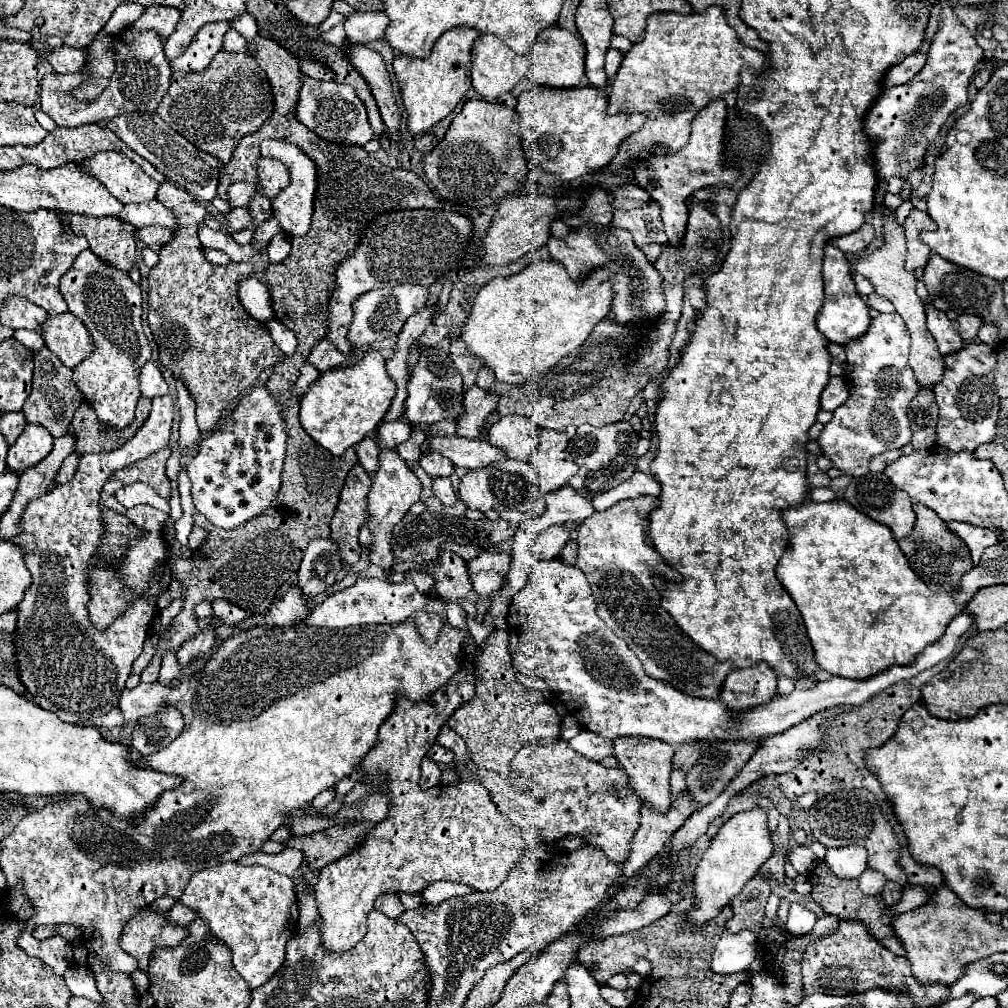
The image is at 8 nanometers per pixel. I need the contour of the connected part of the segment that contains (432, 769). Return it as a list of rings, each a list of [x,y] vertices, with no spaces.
[[[423,757],[421,761],[421,787],[429,789],[441,783],[441,769],[435,761],[429,761],[427,757]]]

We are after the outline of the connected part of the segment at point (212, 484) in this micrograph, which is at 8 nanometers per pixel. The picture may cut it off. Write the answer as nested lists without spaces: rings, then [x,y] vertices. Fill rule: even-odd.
[[[255,387],[241,399],[231,419],[225,419],[201,441],[199,453],[187,465],[195,509],[221,529],[235,529],[263,513],[281,487],[285,441],[287,433],[277,399],[265,387]]]

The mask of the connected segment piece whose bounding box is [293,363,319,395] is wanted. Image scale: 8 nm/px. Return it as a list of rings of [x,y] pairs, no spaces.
[[[305,363],[303,367],[301,367],[301,377],[297,379],[297,387],[295,387],[295,391],[293,393],[301,393],[301,395],[305,395],[307,393],[307,389],[309,389],[309,385],[315,381],[319,377],[319,371],[317,371],[317,367],[315,365],[309,365],[309,363]]]

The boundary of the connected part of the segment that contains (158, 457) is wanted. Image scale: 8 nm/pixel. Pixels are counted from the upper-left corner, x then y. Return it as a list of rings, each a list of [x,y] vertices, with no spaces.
[[[161,449],[155,455],[151,455],[151,457],[143,459],[143,461],[139,461],[139,463],[135,463],[133,467],[117,471],[105,483],[105,487],[101,489],[101,500],[105,503],[105,506],[124,515],[127,511],[124,506],[112,504],[113,493],[119,491],[121,487],[127,487],[127,485],[137,483],[137,481],[143,481],[143,483],[151,485],[161,497],[169,499],[169,495],[171,495],[171,483],[167,479],[167,471],[165,471],[165,463],[167,463],[169,455],[171,455],[169,449]]]

